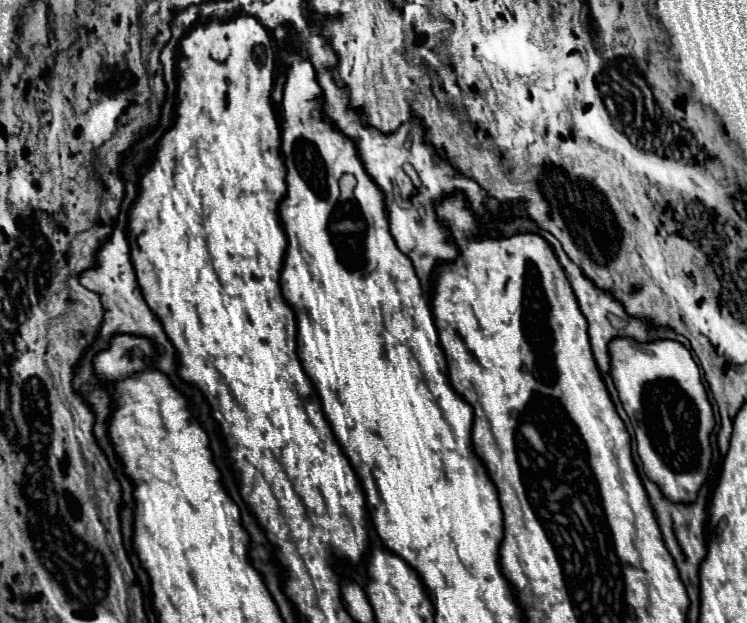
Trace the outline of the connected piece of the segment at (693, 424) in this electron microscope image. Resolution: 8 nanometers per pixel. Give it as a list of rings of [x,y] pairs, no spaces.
[[[614,337],[608,343],[610,375],[620,395],[622,407],[628,413],[630,423],[634,427],[644,473],[652,483],[660,485],[660,491],[664,493],[664,497],[668,497],[668,501],[694,501],[696,493],[700,491],[700,485],[708,477],[708,469],[712,463],[710,433],[716,425],[712,405],[700,379],[700,367],[694,361],[692,353],[678,341],[658,339],[652,343],[640,343],[640,347],[648,353],[632,349],[626,337]]]

